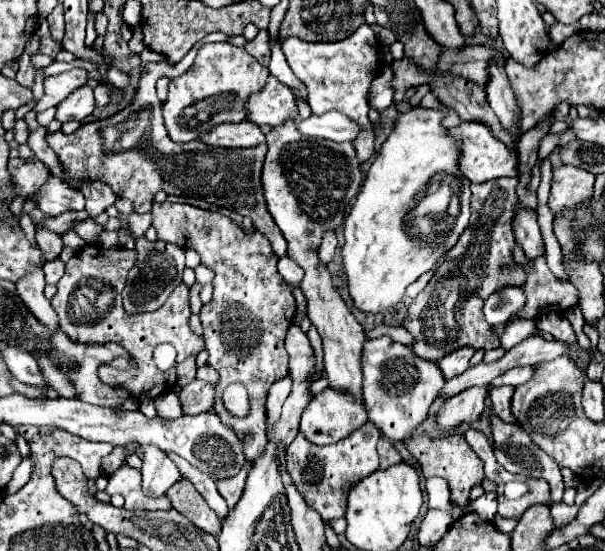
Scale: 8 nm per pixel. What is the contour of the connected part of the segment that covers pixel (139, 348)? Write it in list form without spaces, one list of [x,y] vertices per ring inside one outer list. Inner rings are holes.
[[[87,244],[81,248],[79,254],[75,254],[65,264],[65,274],[57,282],[57,294],[51,298],[51,306],[59,316],[61,330],[75,342],[115,342],[123,346],[131,356],[131,366],[125,370],[117,370],[113,366],[101,366],[99,378],[109,384],[121,384],[133,398],[139,402],[155,400],[157,396],[171,392],[177,382],[177,370],[171,368],[167,372],[157,370],[157,366],[151,362],[153,346],[159,342],[169,342],[177,350],[177,364],[183,362],[189,356],[197,356],[203,350],[203,338],[189,330],[189,288],[185,282],[181,282],[173,296],[155,312],[145,314],[125,314],[121,306],[121,290],[125,286],[127,270],[133,266],[137,252],[125,250],[125,248],[103,248],[99,244]]]

